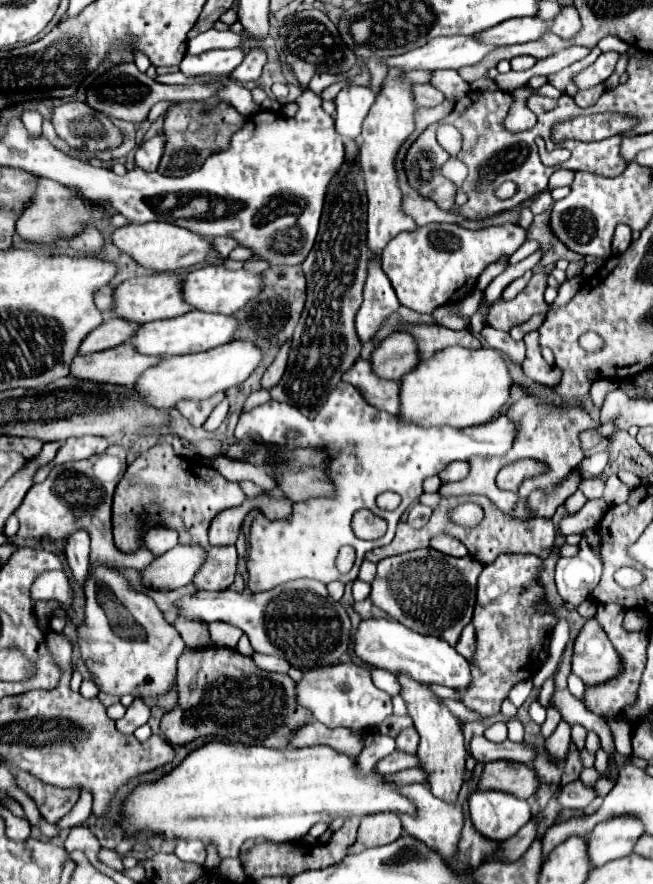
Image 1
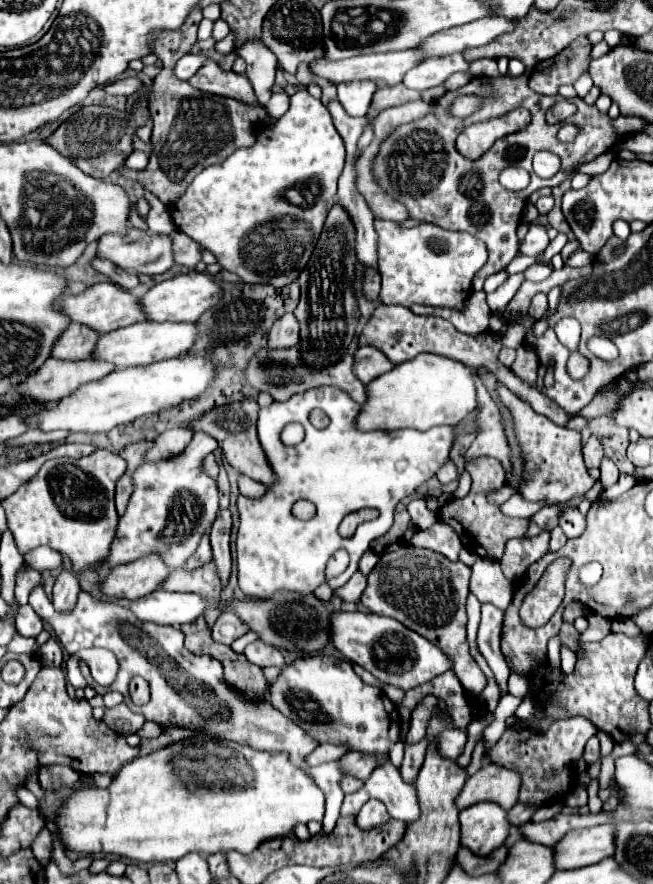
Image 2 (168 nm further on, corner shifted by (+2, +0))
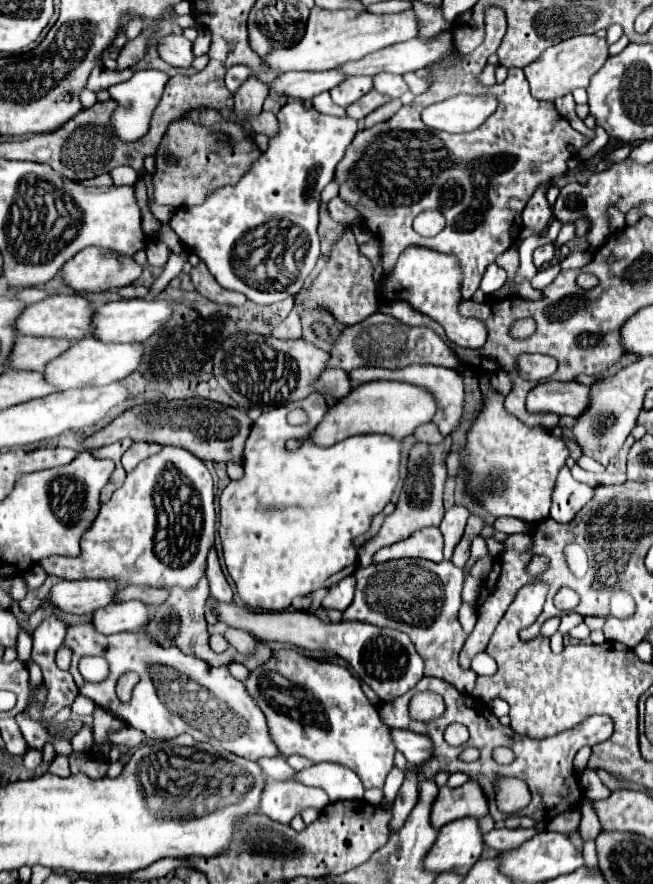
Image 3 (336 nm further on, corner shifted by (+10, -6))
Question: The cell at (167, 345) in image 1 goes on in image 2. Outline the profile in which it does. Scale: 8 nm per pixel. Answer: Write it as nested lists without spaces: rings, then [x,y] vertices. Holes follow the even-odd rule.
[[[144,320],[126,328],[120,328],[116,332],[102,334],[98,340],[98,348],[94,356],[98,360],[108,360],[116,364],[118,368],[128,368],[128,366],[140,366],[140,364],[152,364],[156,360],[166,360],[166,358],[176,358],[188,352],[194,342],[198,340],[198,324],[196,322],[154,322],[154,320]]]

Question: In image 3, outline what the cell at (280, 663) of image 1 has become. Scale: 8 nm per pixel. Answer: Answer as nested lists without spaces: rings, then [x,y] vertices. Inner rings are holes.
[[[226,630],[224,638],[230,646],[234,646],[236,650],[240,650],[242,654],[252,654],[254,652],[254,638],[242,630]]]

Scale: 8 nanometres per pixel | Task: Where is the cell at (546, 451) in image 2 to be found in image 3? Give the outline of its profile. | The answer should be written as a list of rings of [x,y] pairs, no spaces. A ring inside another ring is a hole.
[[[482,376],[480,390],[488,394],[488,402],[466,432],[466,446],[450,452],[448,476],[456,478],[460,468],[466,470],[466,496],[494,518],[512,516],[522,522],[540,522],[550,514],[556,474],[566,464],[568,448],[548,430],[530,428],[512,418],[504,410],[504,398],[494,394],[488,376]]]

